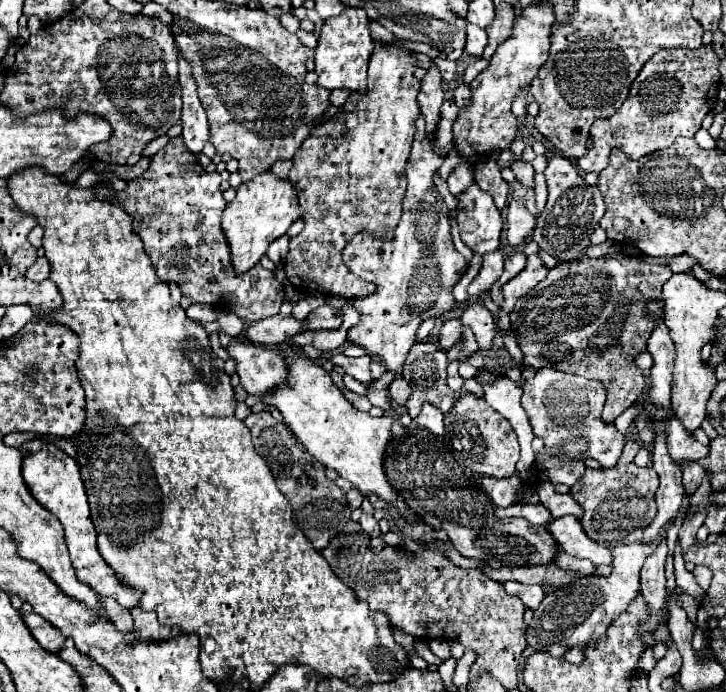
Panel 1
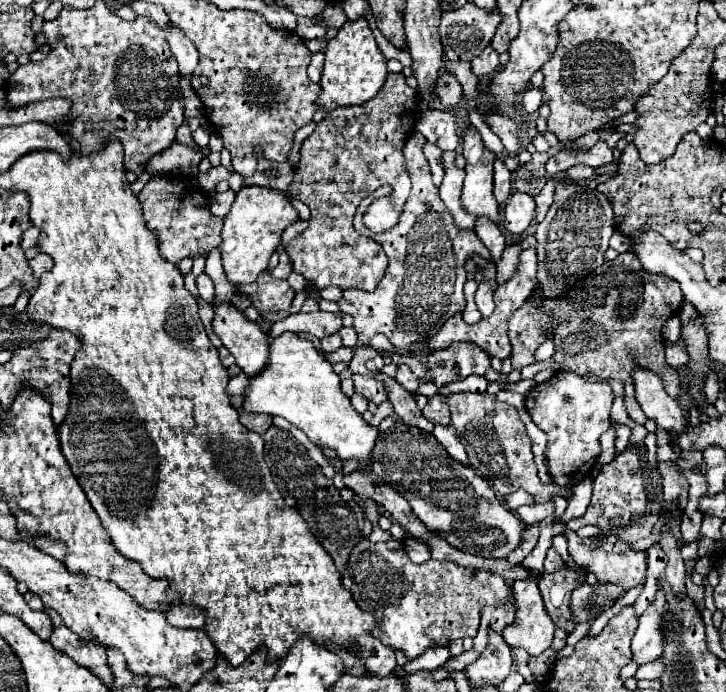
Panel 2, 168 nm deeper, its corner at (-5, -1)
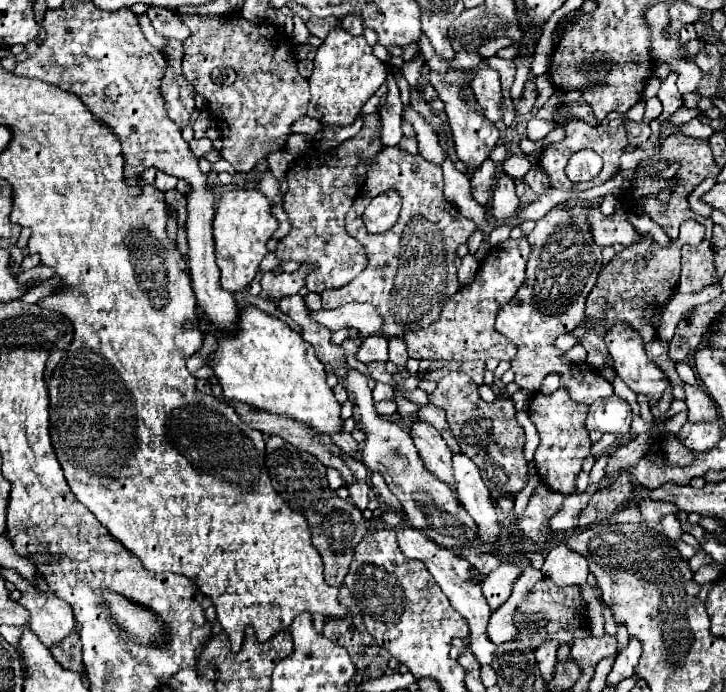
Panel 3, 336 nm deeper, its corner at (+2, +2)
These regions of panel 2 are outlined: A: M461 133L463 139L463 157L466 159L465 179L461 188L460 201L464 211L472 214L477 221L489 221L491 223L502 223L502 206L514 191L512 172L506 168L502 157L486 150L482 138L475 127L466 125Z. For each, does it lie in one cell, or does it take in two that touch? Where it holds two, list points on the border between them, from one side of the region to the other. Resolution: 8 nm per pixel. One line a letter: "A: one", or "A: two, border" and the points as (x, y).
A: two, border (498, 156), (492, 164), (492, 193), (496, 202), (501, 207)

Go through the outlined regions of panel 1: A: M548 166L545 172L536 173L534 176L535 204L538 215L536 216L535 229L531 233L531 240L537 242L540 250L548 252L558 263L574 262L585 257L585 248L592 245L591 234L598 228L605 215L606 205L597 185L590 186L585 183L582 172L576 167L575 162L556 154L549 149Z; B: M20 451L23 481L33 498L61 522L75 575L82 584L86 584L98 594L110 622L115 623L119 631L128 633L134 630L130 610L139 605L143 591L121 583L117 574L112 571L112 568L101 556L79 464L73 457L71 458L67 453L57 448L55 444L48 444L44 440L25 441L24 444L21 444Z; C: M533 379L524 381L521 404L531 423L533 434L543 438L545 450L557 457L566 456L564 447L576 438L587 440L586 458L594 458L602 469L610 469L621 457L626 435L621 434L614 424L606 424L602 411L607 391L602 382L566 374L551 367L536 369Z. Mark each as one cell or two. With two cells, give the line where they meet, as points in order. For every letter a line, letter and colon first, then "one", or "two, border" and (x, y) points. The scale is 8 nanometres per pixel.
A: two, border (544, 173), (547, 199), (540, 213)
B: two, border (100, 597), (110, 596), (129, 611)
C: one

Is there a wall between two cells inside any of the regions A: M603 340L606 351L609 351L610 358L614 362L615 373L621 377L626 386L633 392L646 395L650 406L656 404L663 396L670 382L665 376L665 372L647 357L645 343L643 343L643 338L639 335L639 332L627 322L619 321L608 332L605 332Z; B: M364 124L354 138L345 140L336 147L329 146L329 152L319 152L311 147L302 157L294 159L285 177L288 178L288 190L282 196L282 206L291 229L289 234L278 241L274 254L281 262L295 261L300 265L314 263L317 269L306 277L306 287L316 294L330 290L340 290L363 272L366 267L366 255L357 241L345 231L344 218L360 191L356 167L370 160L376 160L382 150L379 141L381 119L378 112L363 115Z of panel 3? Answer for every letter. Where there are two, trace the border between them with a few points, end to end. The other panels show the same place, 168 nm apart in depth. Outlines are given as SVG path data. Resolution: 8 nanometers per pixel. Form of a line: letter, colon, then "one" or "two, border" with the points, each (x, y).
A: one
B: one

